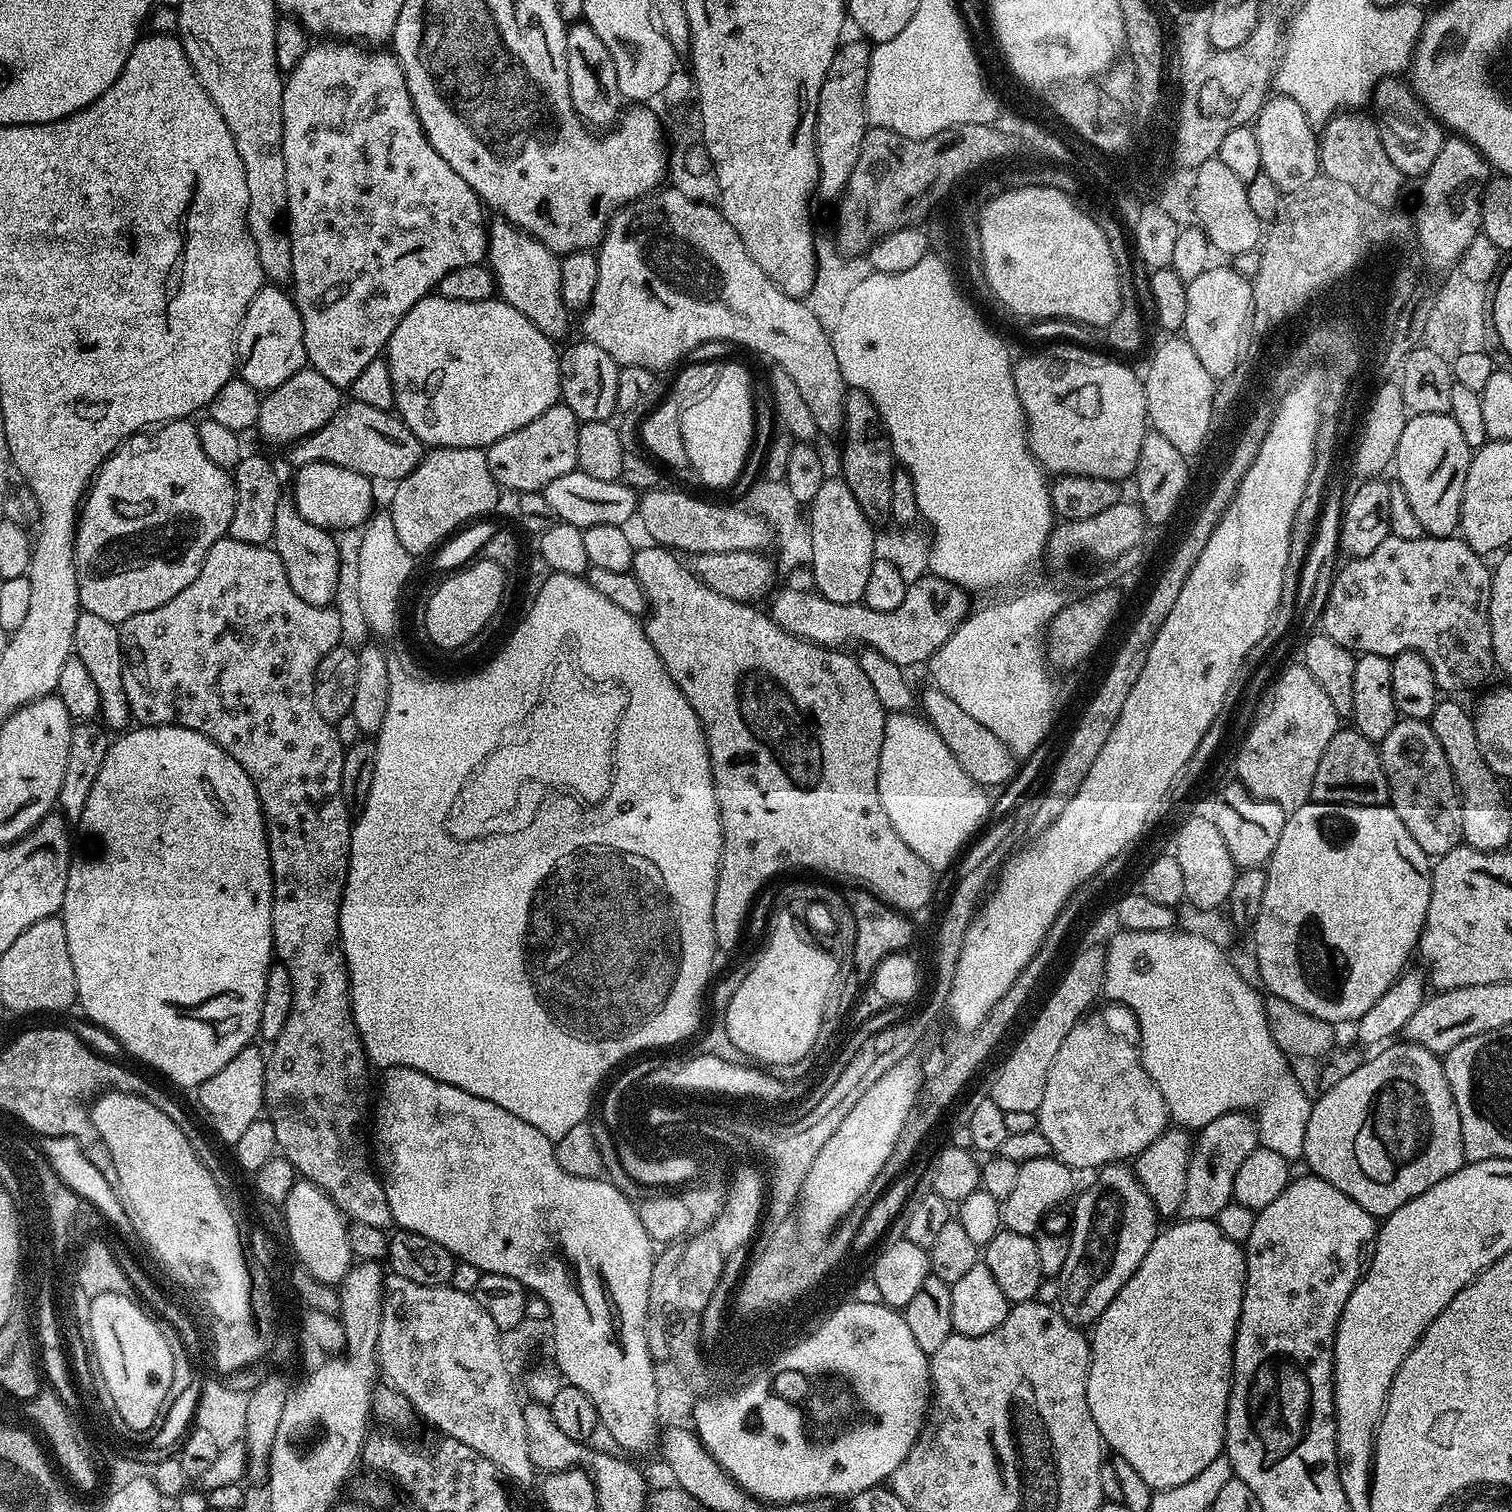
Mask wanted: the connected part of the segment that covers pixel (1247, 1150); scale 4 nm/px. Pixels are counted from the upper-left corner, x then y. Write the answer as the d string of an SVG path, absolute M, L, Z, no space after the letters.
M1247 1111L1227 1112L1199 1129L1194 1136L1190 1166L1186 1170L1186 1194L1179 1215L1185 1220L1215 1220L1222 1206L1233 1203L1234 1177L1242 1162L1250 1158L1259 1144L1257 1121Z

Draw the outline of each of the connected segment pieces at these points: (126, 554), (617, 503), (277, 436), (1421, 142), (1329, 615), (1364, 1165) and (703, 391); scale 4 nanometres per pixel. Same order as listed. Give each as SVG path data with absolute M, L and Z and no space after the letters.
M191 419L169 420L167 424L153 427L151 430L137 432L128 440L123 440L116 449L106 458L106 462L96 473L78 513L76 522L76 573L78 574L78 598L83 611L98 614L98 618L106 618L106 622L121 625L134 614L154 610L154 606L162 606L162 602L170 602L178 590L186 590L194 578L198 578L198 570L214 542L228 536L228 527L234 518L236 505L236 481L233 473L222 466L214 466L210 458L202 451L202 442L198 442L198 430Z
M579 470L562 474L562 478L554 478L554 482L547 484L542 491L559 523L582 529L607 524L624 526L638 512L638 492L635 489L615 480L602 482L599 478L590 478L590 474Z
M310 366L299 368L294 374L290 374L290 378L286 378L286 382L282 382L282 386L273 388L261 399L255 431L260 432L261 438L272 444L291 446L314 434L314 430L326 426L326 422L334 418L342 403L340 396L341 389L336 388L330 378L318 374L318 370Z
M1387 76L1385 80L1380 80L1372 91L1370 108L1373 108L1371 111L1376 125L1380 127L1382 146L1386 146L1386 154L1400 171L1401 177L1422 178L1430 166L1434 166L1434 158L1438 158L1438 150L1442 150L1446 132L1440 121L1428 111L1428 107L1416 97L1411 83L1407 79L1400 79L1404 78Z
M1388 535L1382 542L1382 546L1376 547L1371 554L1358 556L1349 559L1348 564L1340 568L1340 573L1332 580L1332 589L1328 592L1328 597L1324 600L1324 613L1320 616L1320 624L1323 635L1334 638L1338 646L1348 648L1354 654L1378 654L1389 658L1402 654L1403 652L1417 652L1422 654L1434 670L1437 689L1444 694L1458 694L1454 692L1468 692L1471 688L1476 688L1491 672L1494 672L1494 661L1492 658L1492 639L1490 638L1490 582L1492 574L1489 565L1484 565L1485 557L1476 552L1470 545L1464 543L1463 539L1455 535L1450 536L1429 536L1422 538L1398 538Z
M1392 1042L1381 1047L1377 1052L1380 1052L1377 1056L1372 1056L1369 1060L1367 1057L1358 1066L1358 1070L1351 1072L1347 1078L1342 1078L1342 1082L1338 1082L1338 1086L1323 1089L1319 1093L1321 1096L1315 1097L1310 1122L1306 1122L1303 1159L1308 1160L1309 1166L1312 1167L1309 1169L1315 1175L1322 1177L1326 1182L1330 1182L1330 1186L1338 1186L1338 1190L1342 1190L1342 1194L1354 1198L1354 1202L1358 1202L1358 1206L1362 1206L1362 1210L1366 1210L1374 1217L1383 1218L1394 1214L1394 1210L1406 1206L1406 1202L1418 1198L1418 1194L1430 1190L1430 1186L1442 1182L1442 1178L1457 1172L1464 1167L1466 1161L1462 1150L1462 1122L1458 1118L1458 1106L1454 1102L1450 1082L1446 1082L1443 1059L1437 1053L1426 1050L1421 1044L1409 1044L1407 1042Z
M704 360L701 364L687 364L685 363L679 369L681 372L677 374L672 389L669 392L667 389L666 395L660 403L639 421L640 440L644 443L645 448L643 451L653 461L663 465L665 469L667 469L666 467L682 468L682 470L688 468L686 442L682 442L682 414L691 404L698 402L698 398L706 398L706 394L710 394L711 388L718 383L718 374L722 374L724 369L723 363L715 364L712 360Z

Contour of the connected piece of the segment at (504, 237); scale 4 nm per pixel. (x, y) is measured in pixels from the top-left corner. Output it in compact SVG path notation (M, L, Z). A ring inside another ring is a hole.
M499 218L493 221L488 228L486 264L496 277L499 299L526 314L526 318L530 318L530 322L534 322L534 326L546 334L546 338L560 342L568 332L570 316L570 310L562 298L561 257L508 221Z

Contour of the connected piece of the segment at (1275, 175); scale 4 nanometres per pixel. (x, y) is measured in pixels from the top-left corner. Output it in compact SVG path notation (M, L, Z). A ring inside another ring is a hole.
M1279 94L1269 95L1264 101L1254 121L1254 131L1258 142L1260 167L1263 175L1278 186L1278 190L1288 193L1301 189L1320 172L1320 145L1317 129L1312 129L1309 113L1294 102L1294 98Z

